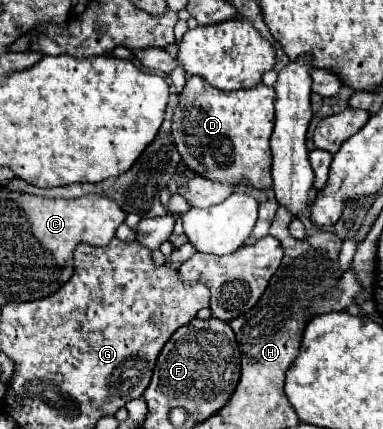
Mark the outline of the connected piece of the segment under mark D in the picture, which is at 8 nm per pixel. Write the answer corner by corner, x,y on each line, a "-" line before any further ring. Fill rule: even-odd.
190,77
178,97
172,119
172,137
184,165
206,179
238,185
246,181
256,189
270,189
270,135
274,129
276,91
260,83
254,89
218,91
204,79

